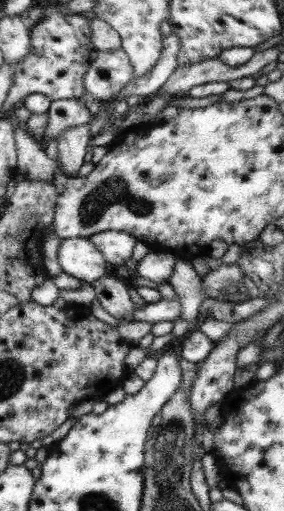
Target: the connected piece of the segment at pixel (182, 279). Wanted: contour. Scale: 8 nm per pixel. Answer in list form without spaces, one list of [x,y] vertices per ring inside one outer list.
[[[177,255],[171,276],[167,279],[176,296],[179,297],[182,321],[194,322],[198,306],[203,299],[210,298],[200,287],[201,276],[192,269],[189,258]]]

